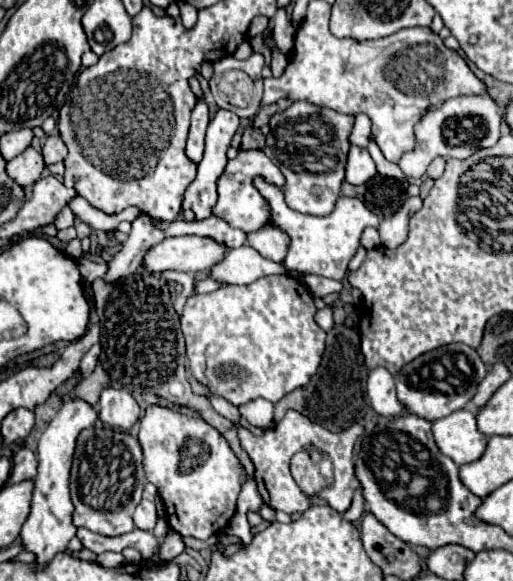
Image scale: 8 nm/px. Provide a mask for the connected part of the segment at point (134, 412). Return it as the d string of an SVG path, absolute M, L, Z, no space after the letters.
M106 388L100 396L100 418L112 428L128 432L140 418L140 406L126 390Z

